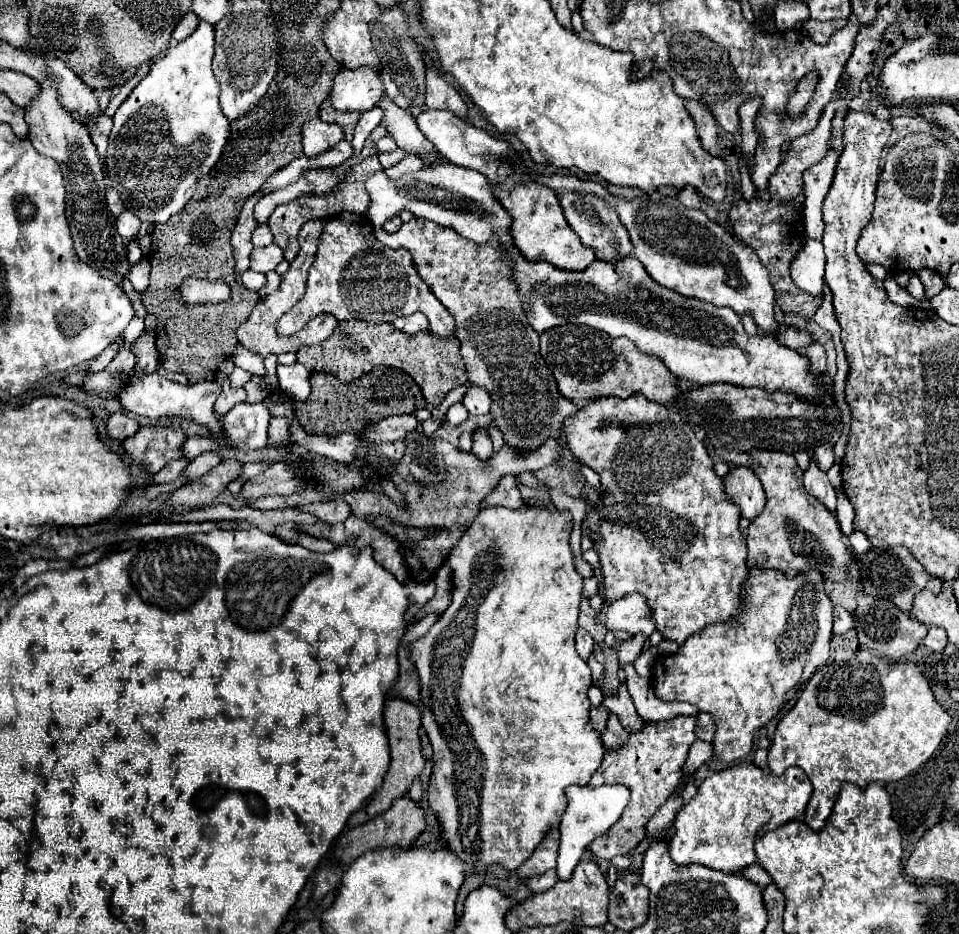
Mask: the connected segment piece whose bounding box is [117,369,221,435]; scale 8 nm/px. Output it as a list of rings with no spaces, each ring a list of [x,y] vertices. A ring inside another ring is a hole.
[[[133,371],[129,375],[129,379],[123,383],[123,387],[119,389],[117,397],[123,409],[135,413],[135,415],[143,415],[149,419],[159,419],[159,417],[187,417],[193,419],[201,425],[205,425],[209,431],[213,433],[221,433],[219,427],[219,419],[213,411],[213,403],[217,401],[221,393],[221,383],[219,381],[203,381],[197,385],[177,385],[173,381],[167,381],[165,377],[161,377],[159,373],[145,373],[145,371]]]

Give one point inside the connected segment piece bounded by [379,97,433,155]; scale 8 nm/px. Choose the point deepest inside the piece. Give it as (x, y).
(401, 125)

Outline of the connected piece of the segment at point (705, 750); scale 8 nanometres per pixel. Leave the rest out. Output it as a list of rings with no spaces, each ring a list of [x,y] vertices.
[[[695,741],[693,747],[689,749],[689,759],[683,767],[683,773],[685,775],[693,775],[705,761],[709,761],[713,757],[713,747],[711,743],[705,743],[705,741]]]

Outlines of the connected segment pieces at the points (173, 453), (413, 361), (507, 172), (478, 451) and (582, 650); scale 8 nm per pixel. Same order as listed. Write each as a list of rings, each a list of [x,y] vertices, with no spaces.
[[[149,425],[139,427],[139,431],[123,441],[123,449],[139,459],[139,465],[149,473],[161,471],[169,461],[183,457],[183,443],[187,435],[181,427],[161,427]]]
[[[357,319],[339,323],[333,335],[325,339],[319,347],[299,349],[297,361],[305,365],[309,371],[325,371],[325,373],[333,373],[335,377],[339,377],[339,371],[341,371],[341,377],[339,377],[341,381],[353,381],[353,377],[361,377],[365,371],[371,369],[371,365],[397,367],[409,373],[417,381],[427,403],[435,407],[443,401],[443,397],[451,389],[469,381],[465,375],[465,363],[459,353],[457,337],[449,337],[449,341],[439,341],[429,331],[407,335],[395,329],[391,323],[367,323]]]
[[[501,161],[497,175],[499,177],[497,183],[493,185],[493,195],[505,207],[505,211],[509,211],[513,245],[521,251],[521,255],[525,255],[525,259],[547,261],[557,269],[565,269],[565,271],[583,271],[585,267],[589,267],[589,263],[595,261],[593,249],[581,245],[579,237],[573,233],[573,229],[563,217],[557,195],[549,187],[537,185],[537,181],[533,181],[529,175],[523,175],[523,179],[513,187],[513,191],[503,191],[505,181],[513,175],[511,161]]]
[[[477,427],[473,431],[473,455],[479,457],[481,461],[487,461],[493,455],[493,447],[491,447],[491,439],[487,433],[487,427]]]
[[[579,627],[577,629],[577,635],[575,635],[575,647],[577,647],[577,651],[579,651],[579,655],[583,657],[583,659],[587,659],[589,657],[589,653],[593,651],[593,639],[591,639],[591,635],[583,629],[583,627]]]

